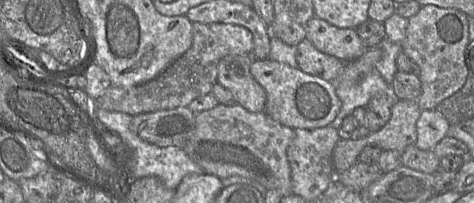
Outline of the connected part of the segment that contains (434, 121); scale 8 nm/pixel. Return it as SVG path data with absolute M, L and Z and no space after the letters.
M436 109L422 110L416 123L415 145L421 150L432 150L448 135L450 126L448 120Z

